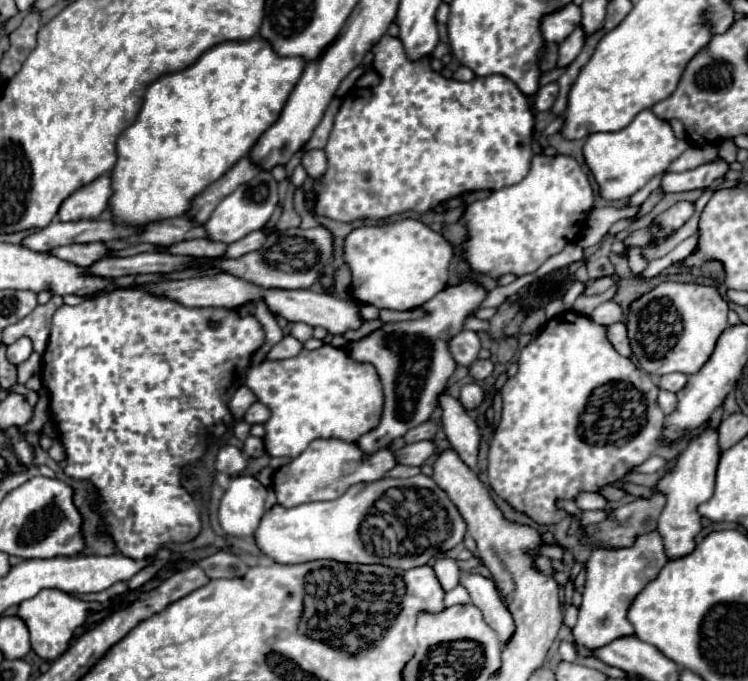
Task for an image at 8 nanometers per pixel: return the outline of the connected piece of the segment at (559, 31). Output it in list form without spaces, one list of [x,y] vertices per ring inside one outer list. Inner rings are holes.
[[[569,4],[567,8],[563,8],[563,12],[555,12],[551,16],[543,18],[541,30],[547,42],[563,42],[577,26],[581,24],[581,10],[575,4]]]

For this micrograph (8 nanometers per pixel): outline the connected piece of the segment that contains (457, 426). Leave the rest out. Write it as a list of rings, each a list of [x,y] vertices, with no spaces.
[[[449,394],[439,396],[439,404],[443,408],[443,430],[447,434],[447,440],[451,442],[453,450],[459,454],[459,458],[469,466],[477,466],[477,452],[479,452],[479,428],[475,420],[465,412],[459,400],[451,398]]]

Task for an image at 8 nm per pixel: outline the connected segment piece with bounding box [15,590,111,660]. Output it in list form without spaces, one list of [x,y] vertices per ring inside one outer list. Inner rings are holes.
[[[43,590],[43,592],[35,594],[33,598],[23,600],[19,604],[15,616],[19,616],[25,622],[27,630],[31,634],[31,648],[35,650],[35,654],[41,656],[43,660],[55,660],[57,656],[61,656],[67,650],[75,628],[85,622],[85,618],[89,616],[89,610],[97,612],[105,606],[111,606],[111,602],[105,602],[105,604],[83,602],[83,600],[77,600],[59,590]]]

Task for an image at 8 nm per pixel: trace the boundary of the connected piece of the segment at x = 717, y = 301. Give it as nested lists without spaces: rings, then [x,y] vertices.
[[[663,282],[629,308],[629,340],[635,364],[649,374],[695,374],[709,360],[717,338],[727,328],[727,302],[711,286]]]

